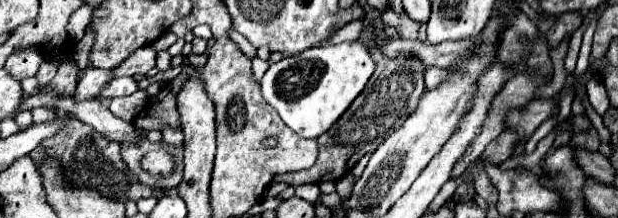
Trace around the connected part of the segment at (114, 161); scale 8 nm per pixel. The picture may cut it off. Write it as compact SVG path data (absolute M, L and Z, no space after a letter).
M71 118L71 122L67 122L67 126L59 130L59 134L53 134L51 138L47 138L47 142L41 142L29 156L33 158L33 162L41 162L43 158L59 158L65 168L67 180L75 184L87 184L89 188L95 188L101 194L111 196L113 200L119 200L119 202L127 202L127 200L137 202L149 196L161 198L163 194L157 194L155 190L149 190L143 184L139 184L135 174L123 162L119 150L121 150L119 142L111 142L103 138L99 132L95 132L91 126L79 122L77 118Z

